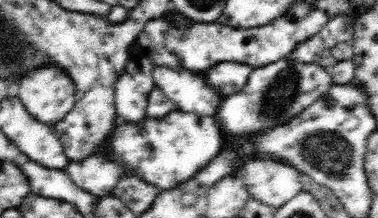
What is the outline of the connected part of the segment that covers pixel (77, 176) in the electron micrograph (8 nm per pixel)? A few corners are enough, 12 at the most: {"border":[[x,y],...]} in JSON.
{"border":[[213,117],[117,118],[99,154],[69,162],[77,187],[124,177],[167,191],[221,152]]}

